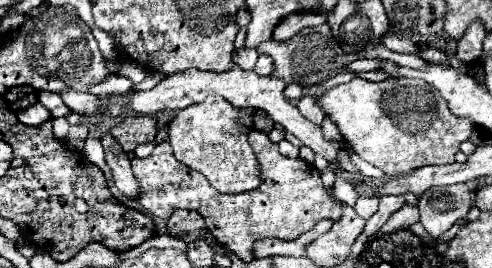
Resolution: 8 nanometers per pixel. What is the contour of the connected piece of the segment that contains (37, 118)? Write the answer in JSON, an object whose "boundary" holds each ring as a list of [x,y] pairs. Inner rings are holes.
{"boundary":[[[34,104],[34,106],[28,106],[26,110],[20,110],[16,116],[26,126],[40,126],[42,122],[48,120],[50,112],[42,104]]]}

